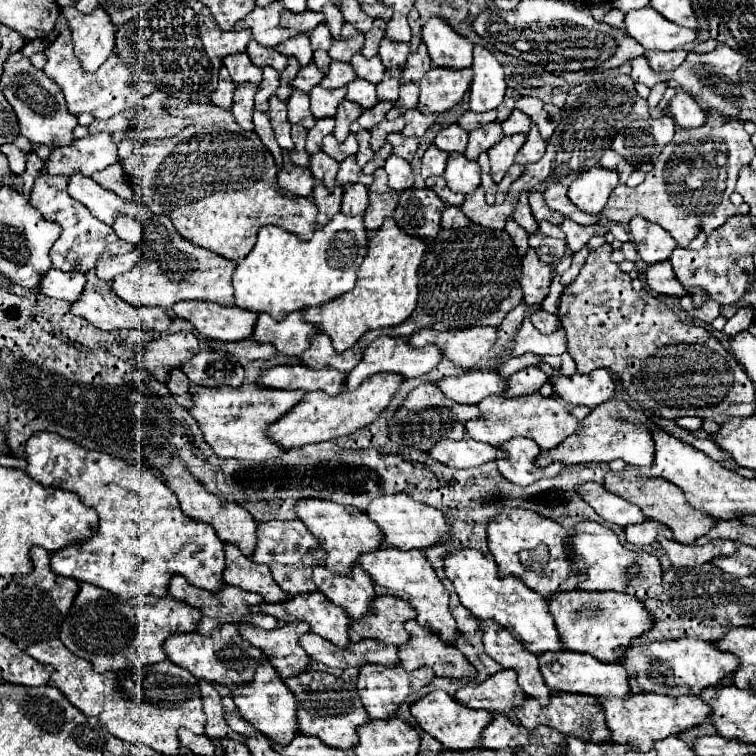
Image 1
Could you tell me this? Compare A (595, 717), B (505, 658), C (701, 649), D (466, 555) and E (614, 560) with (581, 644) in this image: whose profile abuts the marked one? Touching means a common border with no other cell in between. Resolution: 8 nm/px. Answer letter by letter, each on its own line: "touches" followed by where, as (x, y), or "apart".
A: apart
B: apart
C: touches (629, 645)
D: touches (554, 624)
E: touches (612, 591)

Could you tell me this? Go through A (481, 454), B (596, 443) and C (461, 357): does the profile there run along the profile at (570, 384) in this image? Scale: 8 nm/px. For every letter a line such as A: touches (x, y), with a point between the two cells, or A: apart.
A: apart
B: touches (602, 403)
C: apart

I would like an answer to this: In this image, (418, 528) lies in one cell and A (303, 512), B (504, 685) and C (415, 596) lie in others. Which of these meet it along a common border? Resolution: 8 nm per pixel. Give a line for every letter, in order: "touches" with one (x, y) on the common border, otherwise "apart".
A: touches (376, 525)
B: apart
C: touches (402, 549)

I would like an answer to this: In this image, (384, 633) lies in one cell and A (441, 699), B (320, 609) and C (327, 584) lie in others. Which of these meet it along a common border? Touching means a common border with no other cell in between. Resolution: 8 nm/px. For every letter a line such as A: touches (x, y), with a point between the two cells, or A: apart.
A: apart
B: touches (347, 632)
C: touches (366, 612)

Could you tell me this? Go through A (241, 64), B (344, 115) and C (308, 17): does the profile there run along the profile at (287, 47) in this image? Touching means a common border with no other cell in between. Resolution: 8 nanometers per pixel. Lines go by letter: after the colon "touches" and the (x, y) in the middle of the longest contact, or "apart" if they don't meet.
A: apart
B: apart
C: touches (300, 32)

